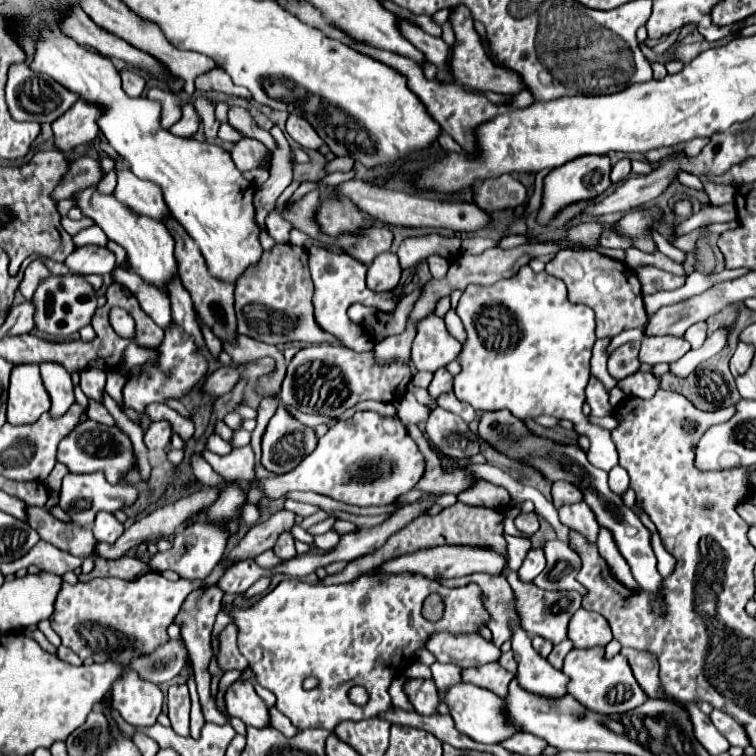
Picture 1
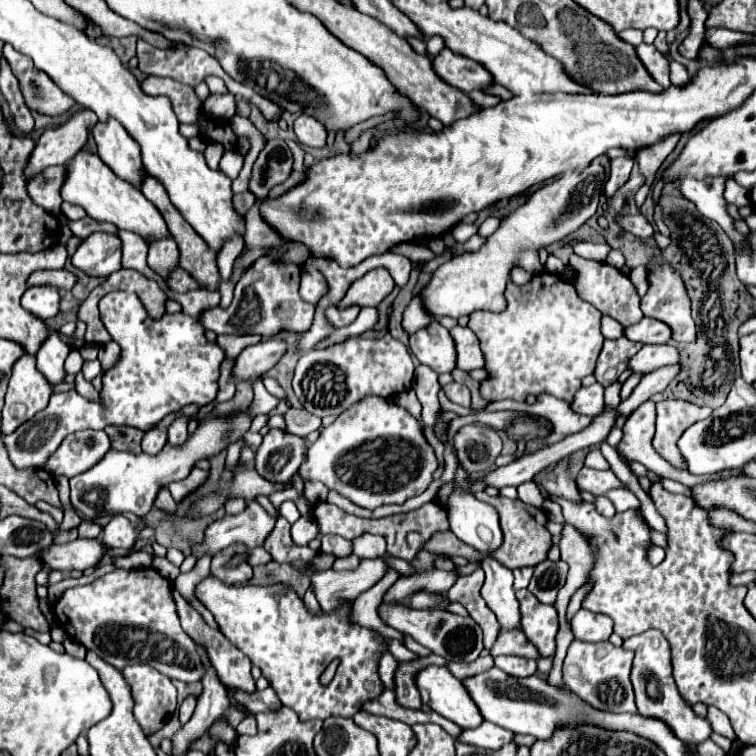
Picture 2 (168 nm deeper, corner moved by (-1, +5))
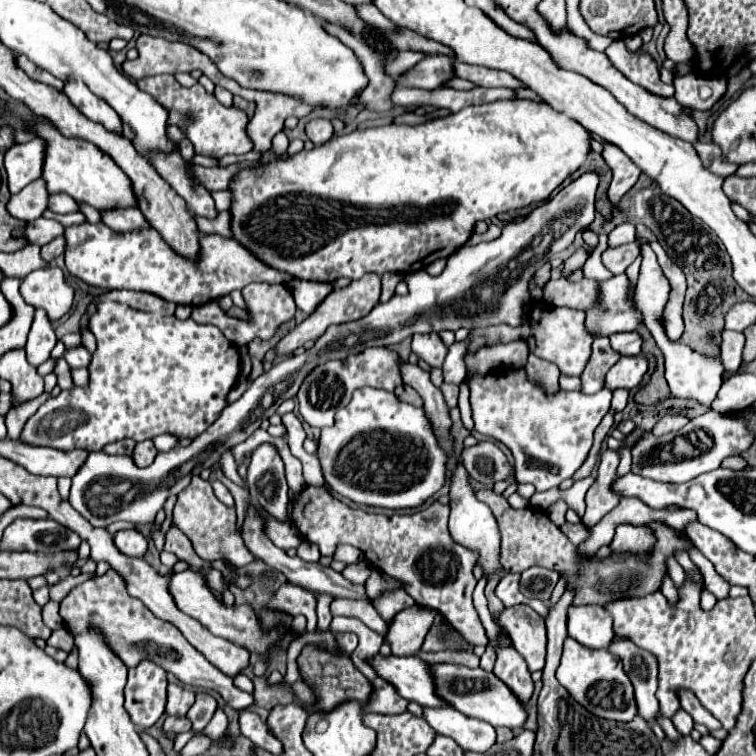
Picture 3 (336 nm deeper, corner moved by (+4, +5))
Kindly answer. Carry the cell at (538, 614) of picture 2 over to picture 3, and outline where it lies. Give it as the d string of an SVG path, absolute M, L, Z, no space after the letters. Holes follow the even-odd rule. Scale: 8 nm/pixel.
M516 604L514 608L504 608L500 614L500 624L512 632L514 648L520 652L530 672L542 670L546 658L544 618L528 604Z

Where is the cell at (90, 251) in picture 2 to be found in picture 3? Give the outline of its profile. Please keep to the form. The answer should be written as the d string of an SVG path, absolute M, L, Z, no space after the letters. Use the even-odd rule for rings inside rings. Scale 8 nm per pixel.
M78 224L64 230L66 236L66 268L72 276L80 278L90 286L104 290L112 288L132 288L142 292L152 292L174 304L198 306L214 298L226 296L232 290L242 290L250 282L268 282L268 284L288 284L292 276L286 272L274 272L266 268L258 256L246 252L242 244L234 238L224 236L202 236L200 234L200 260L192 264L178 256L156 230L140 232L114 232L106 224Z

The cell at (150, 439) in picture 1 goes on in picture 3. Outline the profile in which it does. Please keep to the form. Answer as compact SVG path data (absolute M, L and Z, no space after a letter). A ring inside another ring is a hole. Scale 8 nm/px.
M142 440L142 442L136 444L132 458L134 458L134 462L136 462L138 466L150 466L150 464L154 462L156 454L158 454L158 450L156 450L154 442L152 442L152 440Z

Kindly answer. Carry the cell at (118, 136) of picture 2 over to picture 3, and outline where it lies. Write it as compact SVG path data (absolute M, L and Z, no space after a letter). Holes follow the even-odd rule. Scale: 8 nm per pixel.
M68 80L66 86L64 86L64 94L70 98L70 102L86 118L102 124L108 132L122 134L122 120L118 118L118 114L104 100L94 96L86 84L76 82L76 80Z

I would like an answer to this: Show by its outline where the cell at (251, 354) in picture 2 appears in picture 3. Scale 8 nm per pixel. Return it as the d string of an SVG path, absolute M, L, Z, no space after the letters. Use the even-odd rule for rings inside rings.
M362 276L360 280L352 280L346 288L340 290L332 290L324 302L314 310L314 314L310 314L302 324L298 324L292 332L288 332L284 338L280 338L280 342L274 346L276 358L284 358L290 356L296 348L300 348L304 342L312 340L312 338L320 338L324 334L324 330L332 324L344 324L344 322L352 322L352 320L360 320L362 316L366 316L380 300L380 276Z

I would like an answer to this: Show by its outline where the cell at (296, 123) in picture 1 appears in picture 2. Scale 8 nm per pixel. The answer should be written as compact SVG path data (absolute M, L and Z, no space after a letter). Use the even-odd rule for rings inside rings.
M301 114L301 116L295 120L293 130L295 130L299 142L305 144L305 146L323 148L325 142L327 142L327 130L325 130L325 126L323 126L319 120L311 118L311 116Z

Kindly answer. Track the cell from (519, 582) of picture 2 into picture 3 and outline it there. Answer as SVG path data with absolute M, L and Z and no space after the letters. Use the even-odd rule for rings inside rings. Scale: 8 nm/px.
M506 574L498 588L496 588L496 596L506 604L520 604L520 602L526 602L526 598L520 594L518 590L518 584L520 584L520 574Z

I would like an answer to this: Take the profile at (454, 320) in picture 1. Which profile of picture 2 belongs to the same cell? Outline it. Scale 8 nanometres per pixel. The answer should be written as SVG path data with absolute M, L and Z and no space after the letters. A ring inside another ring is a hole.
M455 326L451 330L451 336L457 344L457 368L463 372L483 368L485 360L483 360L483 352L479 348L477 336L469 328L461 328L461 326Z

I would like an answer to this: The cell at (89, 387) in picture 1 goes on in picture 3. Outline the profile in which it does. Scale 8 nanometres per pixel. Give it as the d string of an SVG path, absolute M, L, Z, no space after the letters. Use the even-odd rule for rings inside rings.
M84 346L70 348L64 352L64 360L70 364L70 368L88 368L90 366L90 352Z

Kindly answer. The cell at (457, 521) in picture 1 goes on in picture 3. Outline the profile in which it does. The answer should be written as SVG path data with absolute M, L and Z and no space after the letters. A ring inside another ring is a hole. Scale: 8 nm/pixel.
M482 488L476 492L476 498L494 512L502 536L502 552L500 552L500 562L504 566L505 572L522 573L532 566L548 566L558 570L560 574L566 574L568 584L576 588L576 598L574 604L606 604L608 600L624 598L624 596L646 596L654 592L654 588L660 588L662 574L666 572L664 558L672 556L674 550L686 550L686 542L680 540L670 528L654 524L654 532L658 538L658 544L654 548L652 562L646 566L642 560L628 556L628 554L610 554L604 562L598 562L596 558L592 560L580 560L576 554L576 546L560 532L560 528L548 518L546 512L542 510L532 510L532 508L522 508L514 510L506 498L496 494L492 488Z

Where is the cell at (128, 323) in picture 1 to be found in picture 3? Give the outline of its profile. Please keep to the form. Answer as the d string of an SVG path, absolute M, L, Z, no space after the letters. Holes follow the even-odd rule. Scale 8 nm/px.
M100 302L96 312L90 316L90 332L96 336L96 352L92 356L90 362L90 384L86 388L72 388L72 390L62 390L56 398L50 396L24 424L20 440L24 444L34 444L34 446L50 446L50 448L58 448L58 450L74 450L74 448L86 448L90 452L94 450L102 450L104 444L108 442L116 442L116 440L124 440L124 438L132 438L136 442L140 440L148 440L154 438L158 434L166 434L172 432L178 438L194 438L198 434L202 434L220 414L220 410L226 406L226 394L230 392L230 388L234 386L236 378L238 378L238 364L240 364L240 356L238 356L238 348L228 342L224 338L224 334L216 328L216 326L206 326L206 324L196 324L194 320L178 320L176 316L158 316L152 312L142 312L136 308L130 308L126 304L120 302Z

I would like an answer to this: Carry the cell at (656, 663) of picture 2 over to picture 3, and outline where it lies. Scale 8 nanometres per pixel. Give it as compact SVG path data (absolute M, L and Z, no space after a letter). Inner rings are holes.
M616 640L608 646L612 654L616 654L622 664L624 672L628 674L632 686L634 686L634 696L638 704L638 716L642 716L646 722L656 722L660 718L658 712L658 660L654 654L640 650L636 644L630 640Z

